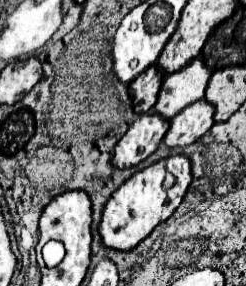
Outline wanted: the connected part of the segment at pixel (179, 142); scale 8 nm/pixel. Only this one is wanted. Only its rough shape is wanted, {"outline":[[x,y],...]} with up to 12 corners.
{"outline":[[197,101],[169,123],[163,143],[185,147],[213,125],[213,105]]}

